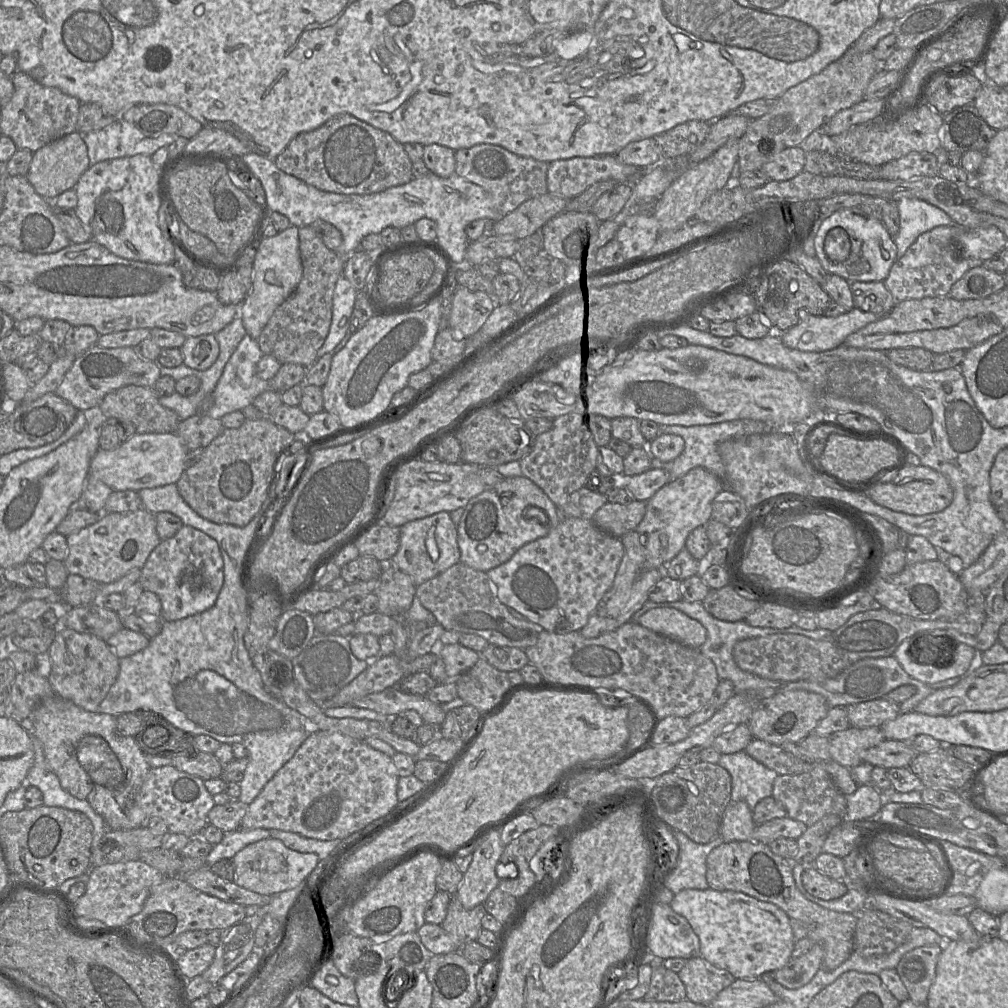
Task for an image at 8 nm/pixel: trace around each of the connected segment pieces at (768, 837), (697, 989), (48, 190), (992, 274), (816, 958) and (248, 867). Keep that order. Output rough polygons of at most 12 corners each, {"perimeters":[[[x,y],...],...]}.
{"perimeters":[[[789,817],[756,825],[751,841],[797,840],[807,827]],[[701,956],[678,976],[686,998],[707,1005],[736,980]],[[76,130],[35,151],[26,178],[53,202],[90,166]],[[982,265],[956,281],[949,296],[981,299],[1006,287],[1004,275]],[[824,948],[810,950],[775,971],[788,989],[808,984],[823,965]],[[269,837],[232,857],[233,882],[272,896],[318,861]]]}

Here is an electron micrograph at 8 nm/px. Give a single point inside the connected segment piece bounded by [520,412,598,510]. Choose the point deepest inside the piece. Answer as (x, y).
(562, 458)

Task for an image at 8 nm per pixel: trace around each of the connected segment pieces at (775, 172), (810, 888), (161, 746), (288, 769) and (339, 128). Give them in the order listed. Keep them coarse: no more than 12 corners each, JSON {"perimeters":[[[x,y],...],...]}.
{"perimeters":[[[788,147],[761,167],[769,179],[804,170],[806,152]],[[815,867],[801,879],[809,894],[822,900],[840,898],[850,887]],[[134,713],[144,754],[172,757],[195,750],[194,735],[158,713]],[[312,731],[238,829],[344,839],[398,804],[392,758]],[[350,114],[297,135],[274,161],[319,190],[374,194],[413,162]]]}

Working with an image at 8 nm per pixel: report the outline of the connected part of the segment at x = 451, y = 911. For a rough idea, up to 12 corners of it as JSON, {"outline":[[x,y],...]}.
{"outline":[[451,895],[441,926],[461,948],[483,929],[482,904],[467,910]]}

